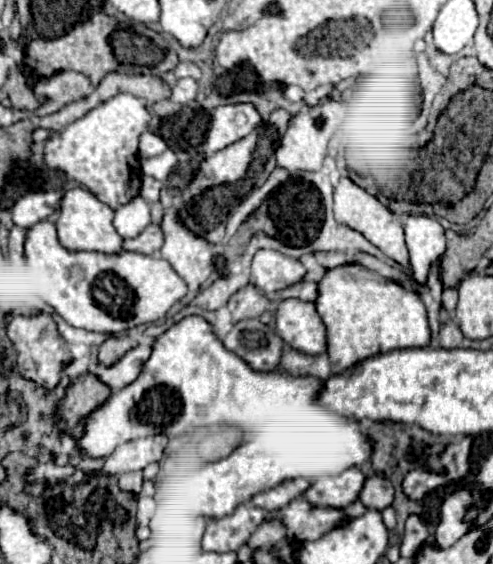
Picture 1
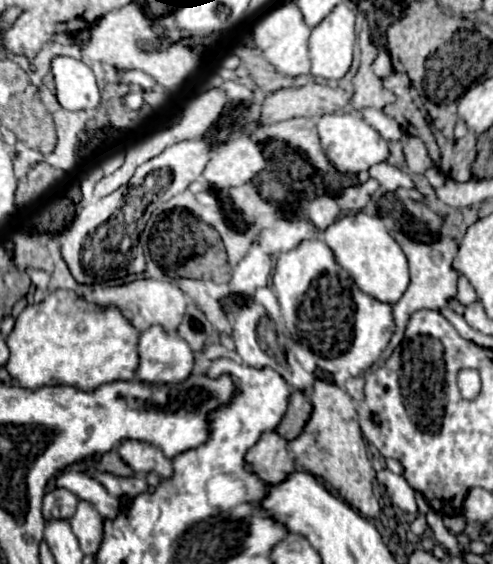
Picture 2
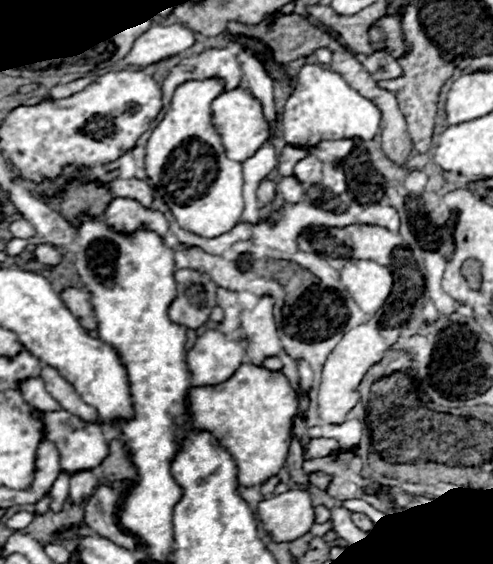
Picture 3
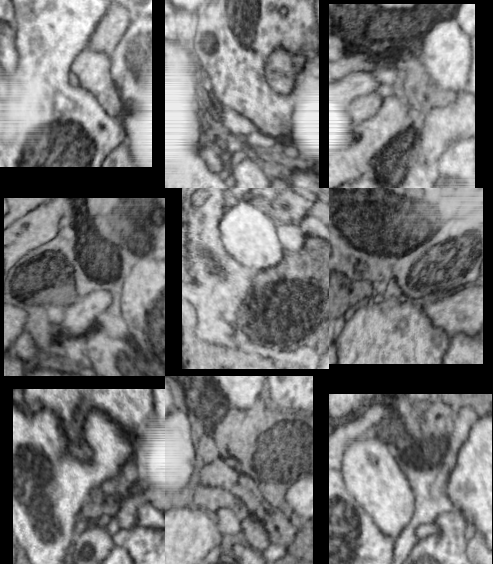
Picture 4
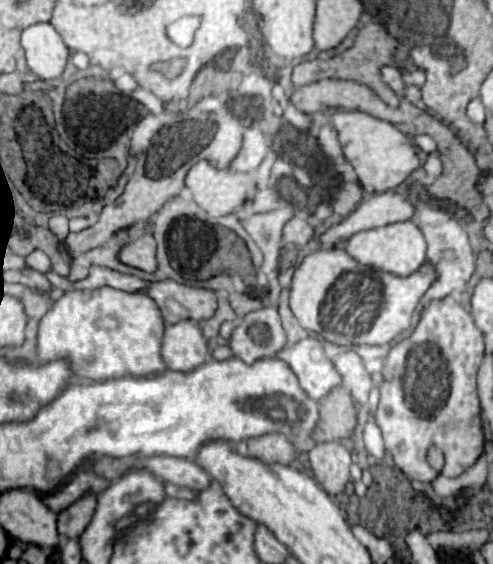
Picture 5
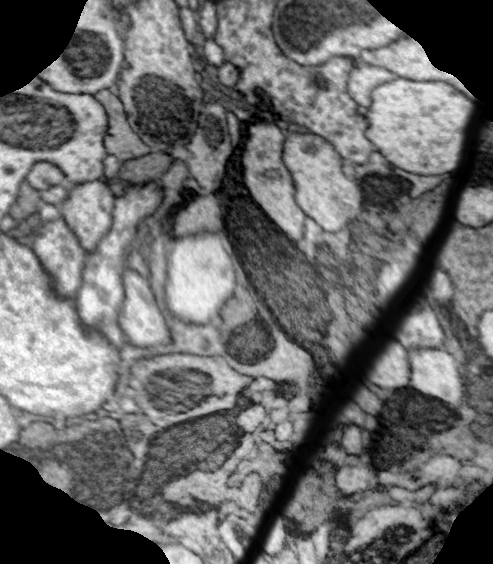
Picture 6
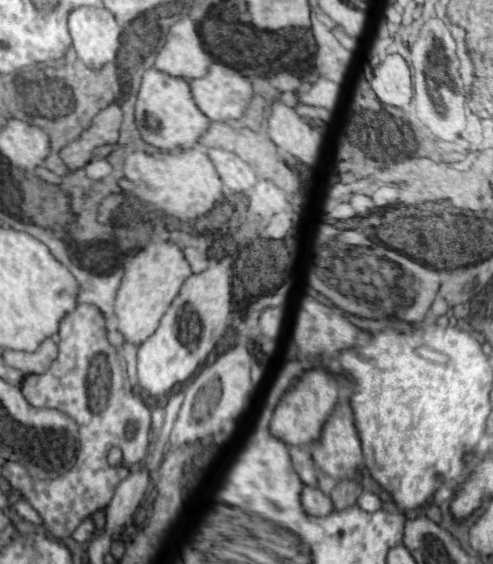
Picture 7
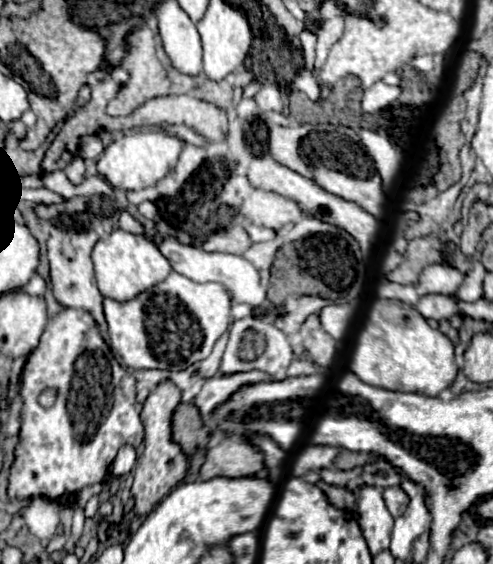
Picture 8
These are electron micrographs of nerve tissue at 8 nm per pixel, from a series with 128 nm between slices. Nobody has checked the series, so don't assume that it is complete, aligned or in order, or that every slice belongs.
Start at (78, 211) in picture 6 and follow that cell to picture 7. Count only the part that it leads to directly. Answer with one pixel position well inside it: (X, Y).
(303, 411)

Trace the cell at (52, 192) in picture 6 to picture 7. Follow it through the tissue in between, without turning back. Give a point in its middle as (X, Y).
(305, 467)

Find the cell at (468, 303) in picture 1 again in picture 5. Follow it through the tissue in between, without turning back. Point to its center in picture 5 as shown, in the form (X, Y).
(3, 321)

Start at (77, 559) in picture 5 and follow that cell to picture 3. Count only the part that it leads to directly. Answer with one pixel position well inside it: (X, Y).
(59, 489)

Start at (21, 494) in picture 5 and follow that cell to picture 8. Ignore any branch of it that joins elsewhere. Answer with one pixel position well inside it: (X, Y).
(417, 520)

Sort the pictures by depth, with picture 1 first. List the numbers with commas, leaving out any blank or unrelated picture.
1, 3, 5, 8, 2, 4, 7, 6

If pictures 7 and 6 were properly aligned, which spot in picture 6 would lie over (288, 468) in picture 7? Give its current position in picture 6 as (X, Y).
(76, 188)

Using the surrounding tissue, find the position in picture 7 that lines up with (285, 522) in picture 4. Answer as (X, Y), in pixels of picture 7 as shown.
(41, 164)

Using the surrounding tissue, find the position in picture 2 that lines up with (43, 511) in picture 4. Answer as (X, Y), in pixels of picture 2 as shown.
(0, 477)

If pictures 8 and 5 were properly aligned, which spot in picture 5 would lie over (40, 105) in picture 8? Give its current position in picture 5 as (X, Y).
(464, 111)

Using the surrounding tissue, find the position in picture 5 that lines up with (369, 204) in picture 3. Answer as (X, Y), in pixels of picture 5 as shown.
(273, 138)

